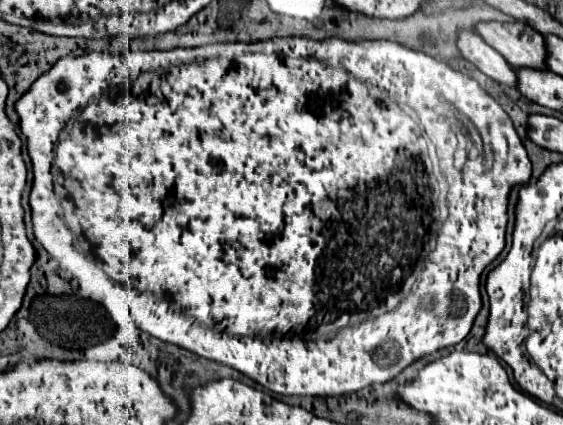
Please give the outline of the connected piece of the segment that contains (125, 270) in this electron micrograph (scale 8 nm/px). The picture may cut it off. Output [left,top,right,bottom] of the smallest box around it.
[16,37,532,397]

